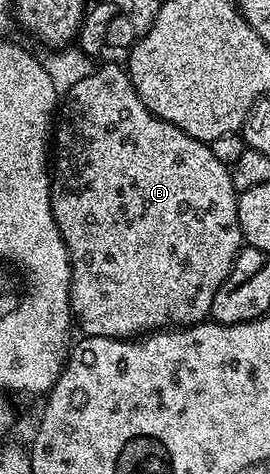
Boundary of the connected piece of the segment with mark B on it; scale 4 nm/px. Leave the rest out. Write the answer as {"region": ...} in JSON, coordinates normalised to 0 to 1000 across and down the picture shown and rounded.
{"region":[[[430,133],[337,146],[311,169],[296,169],[252,192],[222,215],[222,238],[207,249],[207,272],[193,283],[193,373],[185,378],[185,428],[215,479],[259,521],[267,555],[267,671],[322,713],[493,713],[552,705],[574,696],[626,696],[667,688],[719,688],[778,671],[785,633],[815,599],[859,574],[885,527],[900,525],[904,504],[881,454],[885,403],[870,401],[852,369],[852,352],[815,346],[785,329],[785,312],[767,302],[696,287],[667,270],[622,262],[578,245],[519,211],[489,177],[478,154]]]}

